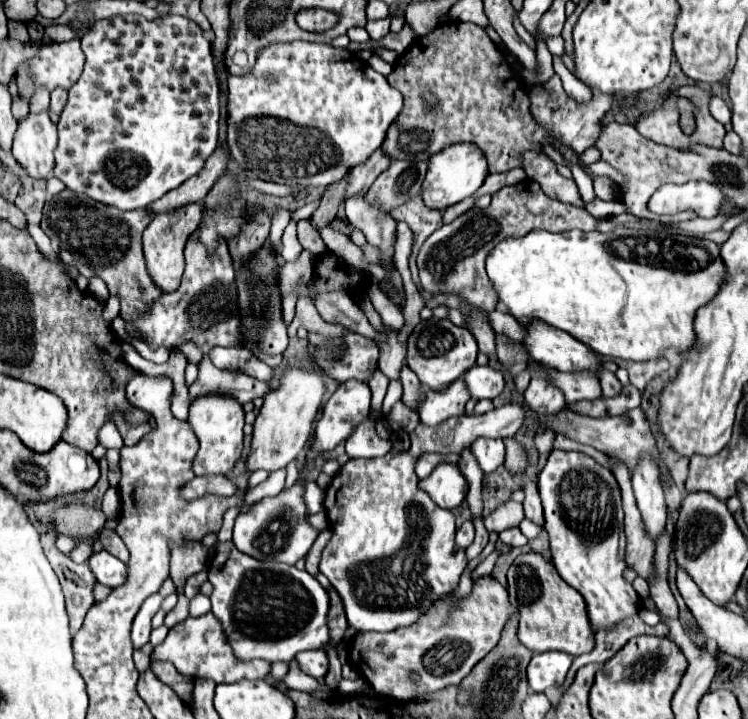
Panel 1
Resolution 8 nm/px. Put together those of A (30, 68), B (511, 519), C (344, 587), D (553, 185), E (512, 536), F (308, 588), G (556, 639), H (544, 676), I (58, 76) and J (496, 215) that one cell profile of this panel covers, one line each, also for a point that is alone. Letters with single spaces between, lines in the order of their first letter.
A I
B
C
D
E
F
G
H
J

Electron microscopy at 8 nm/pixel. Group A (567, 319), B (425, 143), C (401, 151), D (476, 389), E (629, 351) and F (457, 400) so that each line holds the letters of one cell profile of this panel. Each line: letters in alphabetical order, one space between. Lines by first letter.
A E
B C
D
F

